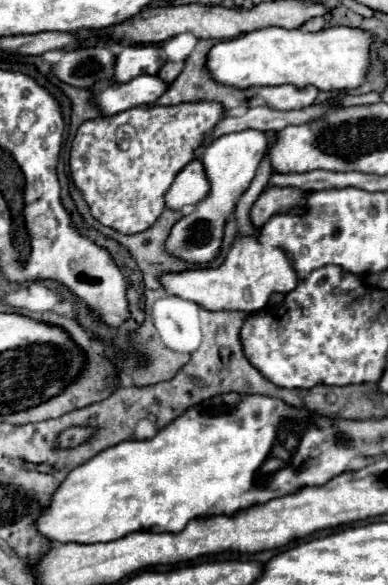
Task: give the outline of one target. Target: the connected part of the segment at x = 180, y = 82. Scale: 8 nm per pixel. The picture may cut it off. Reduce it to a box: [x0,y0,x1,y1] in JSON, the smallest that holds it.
[156,40,248,110]

